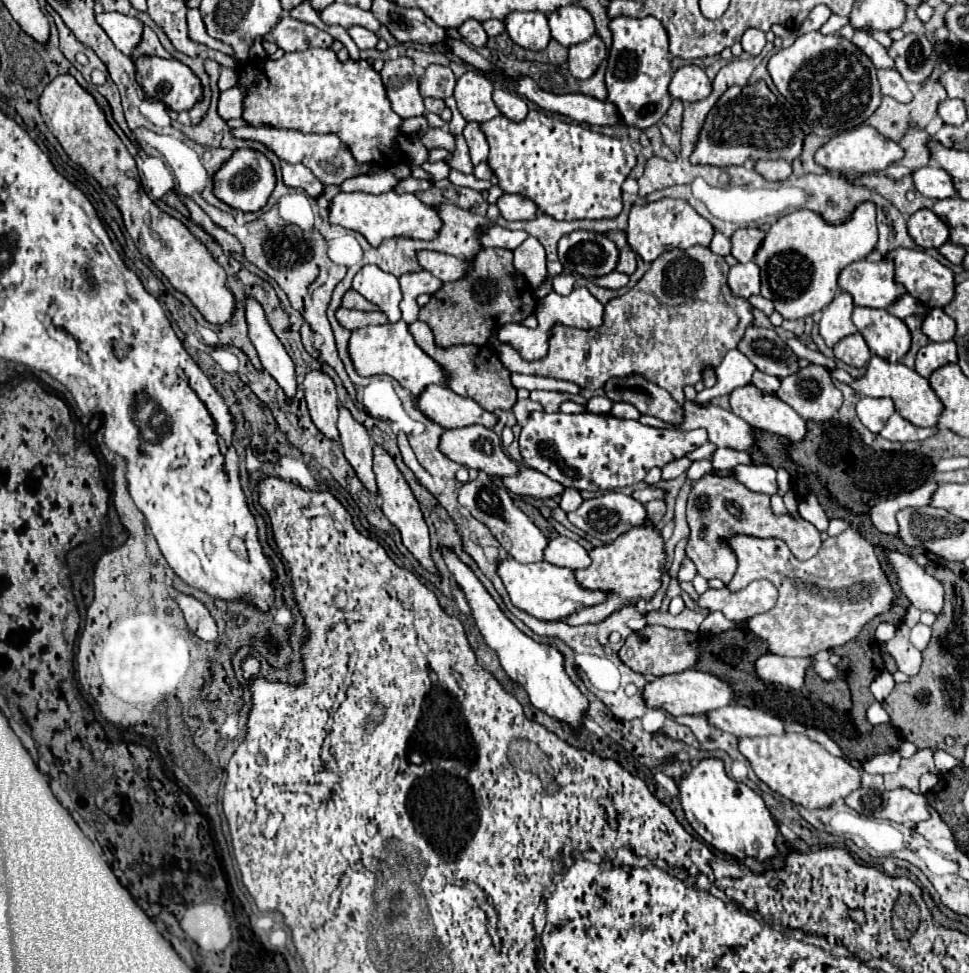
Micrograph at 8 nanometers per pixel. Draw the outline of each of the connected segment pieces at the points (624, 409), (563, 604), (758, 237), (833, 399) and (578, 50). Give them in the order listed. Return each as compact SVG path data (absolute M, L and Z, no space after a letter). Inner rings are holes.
M613 403L611 413L615 417L621 417L621 419L639 419L641 417L641 413L633 405L629 405L629 403Z
M505 557L497 563L497 575L503 579L503 585L511 597L511 603L517 609L527 611L529 615L543 619L543 621L555 621L559 617L567 617L583 607L603 601L603 597L605 597L605 593L587 593L587 589L583 589L575 581L571 569L557 567L547 561L523 565L523 563L515 561L513 557Z
M737 229L731 237L731 255L739 261L739 263L747 263L747 261L753 261L755 257L755 251L759 249L761 241L765 237L765 231L761 229Z
M807 365L783 377L777 397L811 421L829 421L843 401L839 389L831 383L829 371L819 365Z
M599 35L589 37L583 43L571 45L569 47L569 69L577 79L587 79L595 73L599 63L605 59L605 43L601 41Z

